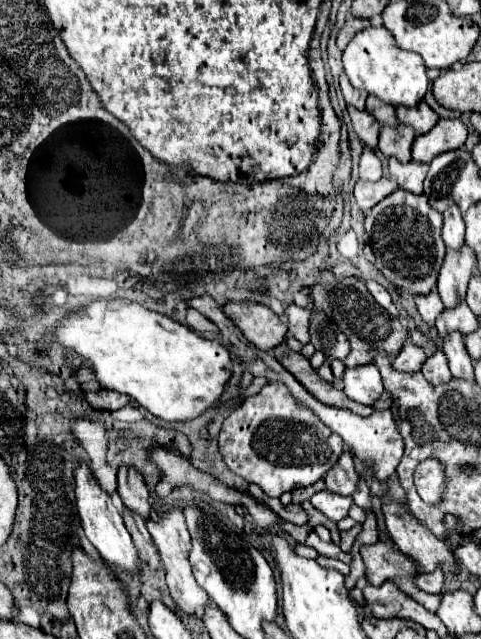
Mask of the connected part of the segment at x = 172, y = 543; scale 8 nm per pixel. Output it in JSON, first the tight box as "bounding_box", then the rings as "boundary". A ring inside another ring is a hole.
{"bounding_box":[147,508,209,614],"boundary":[[[171,508],[167,512],[161,512],[157,520],[147,520],[147,530],[153,538],[153,544],[163,560],[163,566],[167,570],[167,586],[169,592],[173,596],[173,600],[177,602],[177,606],[185,612],[185,614],[203,614],[203,608],[209,604],[207,592],[197,584],[193,572],[191,572],[191,564],[189,564],[189,550],[191,550],[191,538],[189,538],[189,530],[185,526],[185,518],[181,508]]]}

